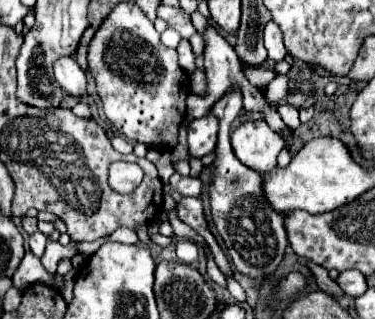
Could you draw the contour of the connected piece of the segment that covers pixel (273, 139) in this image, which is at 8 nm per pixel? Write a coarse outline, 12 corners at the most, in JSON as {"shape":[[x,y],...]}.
{"shape":[[263,119],[231,133],[239,161],[263,175],[277,167],[283,137]]}

